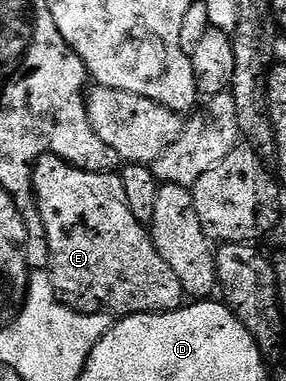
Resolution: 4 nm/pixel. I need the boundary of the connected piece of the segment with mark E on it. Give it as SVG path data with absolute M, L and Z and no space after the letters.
M41 155L34 162L34 199L46 230L44 244L50 250L48 274L56 297L76 311L148 315L155 311L177 311L184 303L184 292L176 273L160 257L149 230L132 217L128 197L124 197L121 174L85 171L67 163L59 155Z

